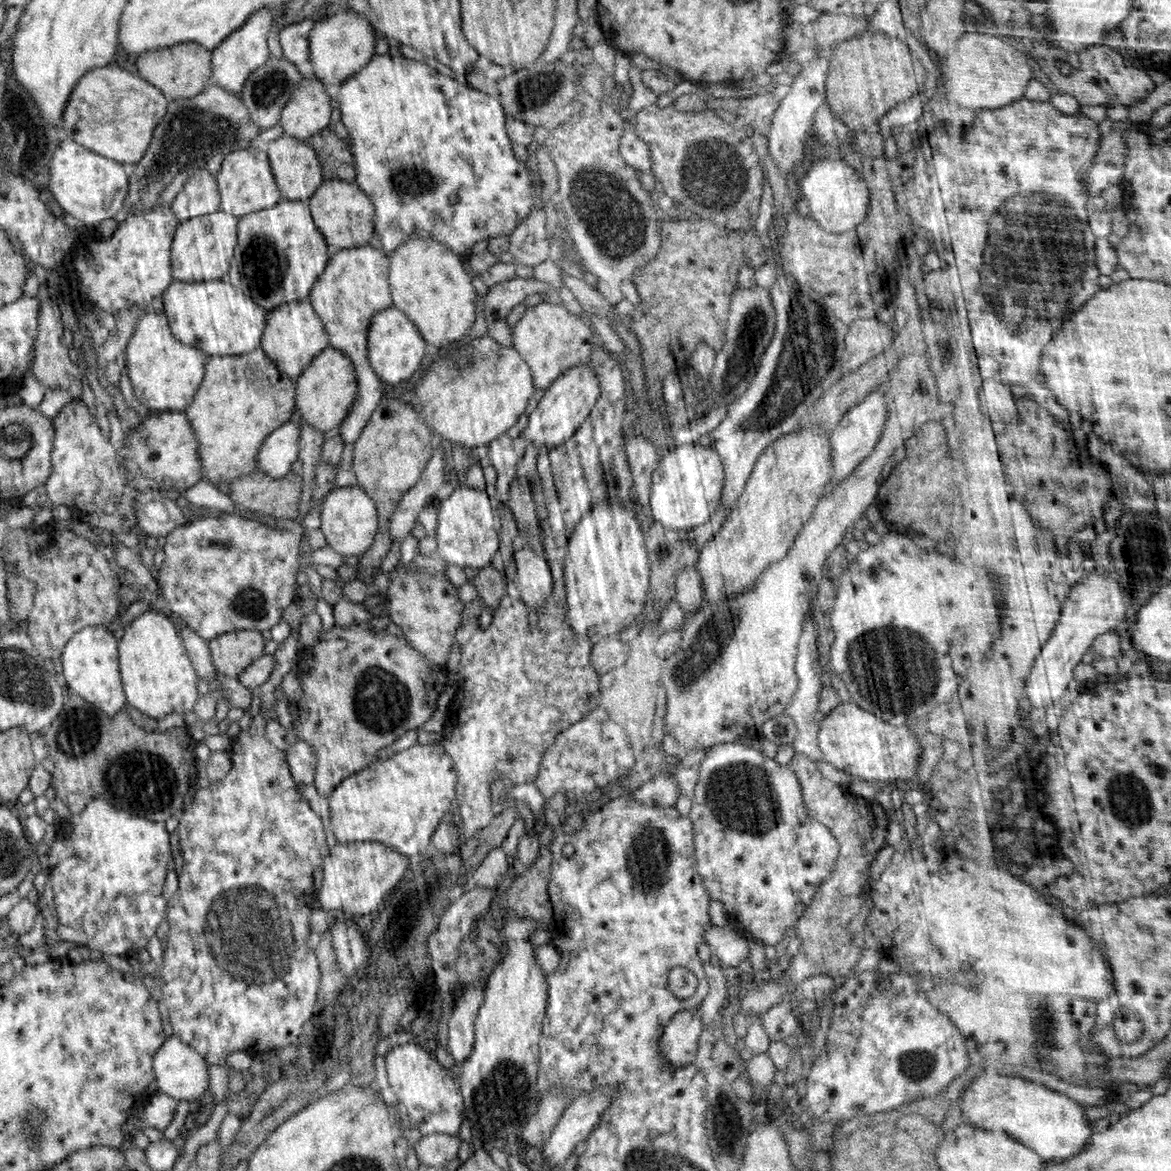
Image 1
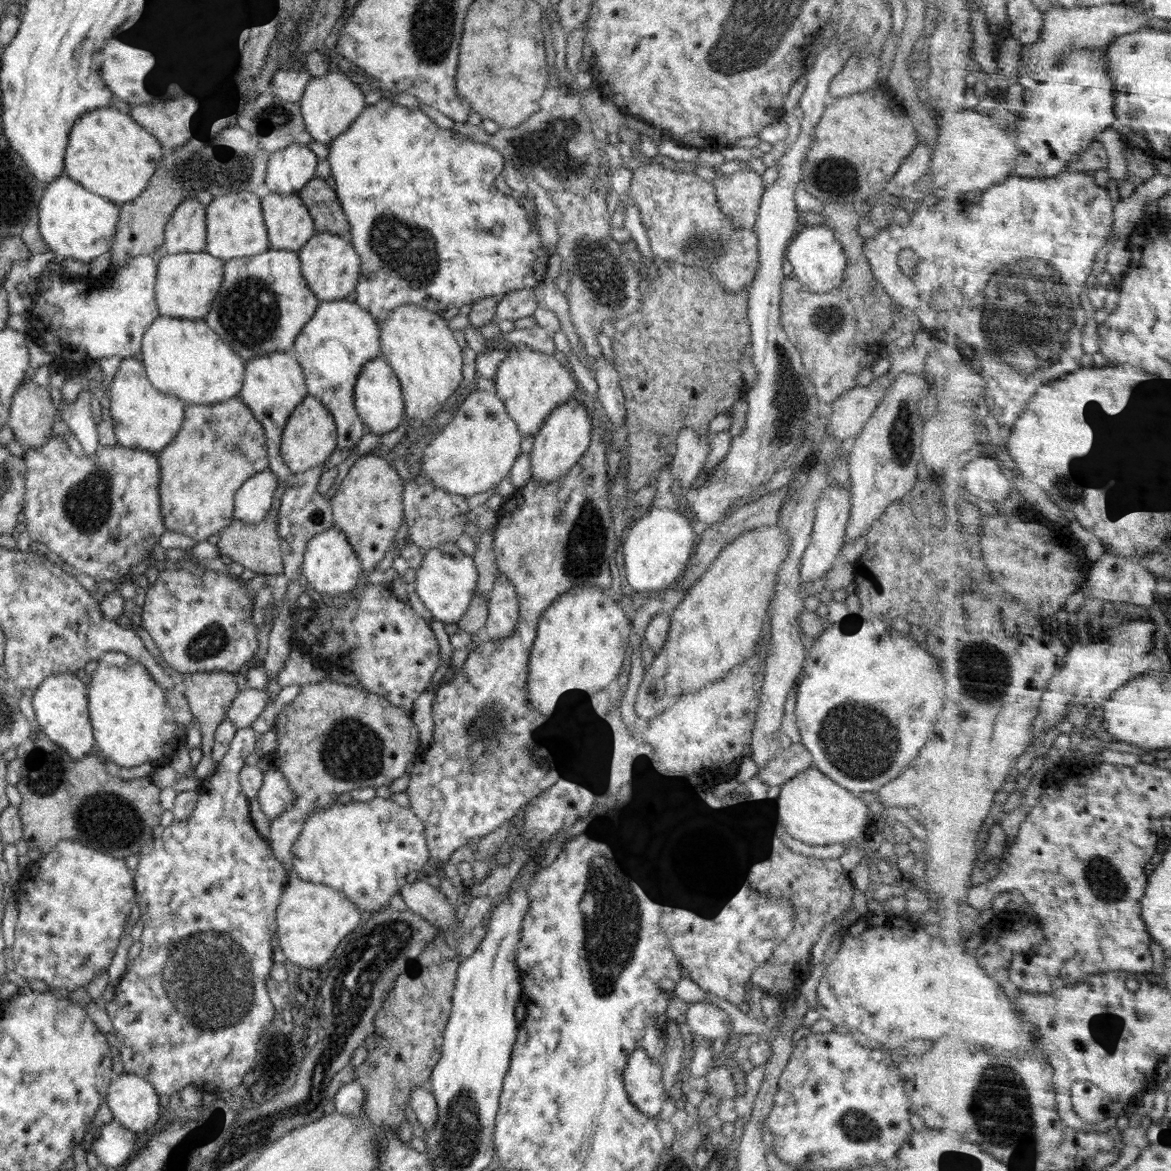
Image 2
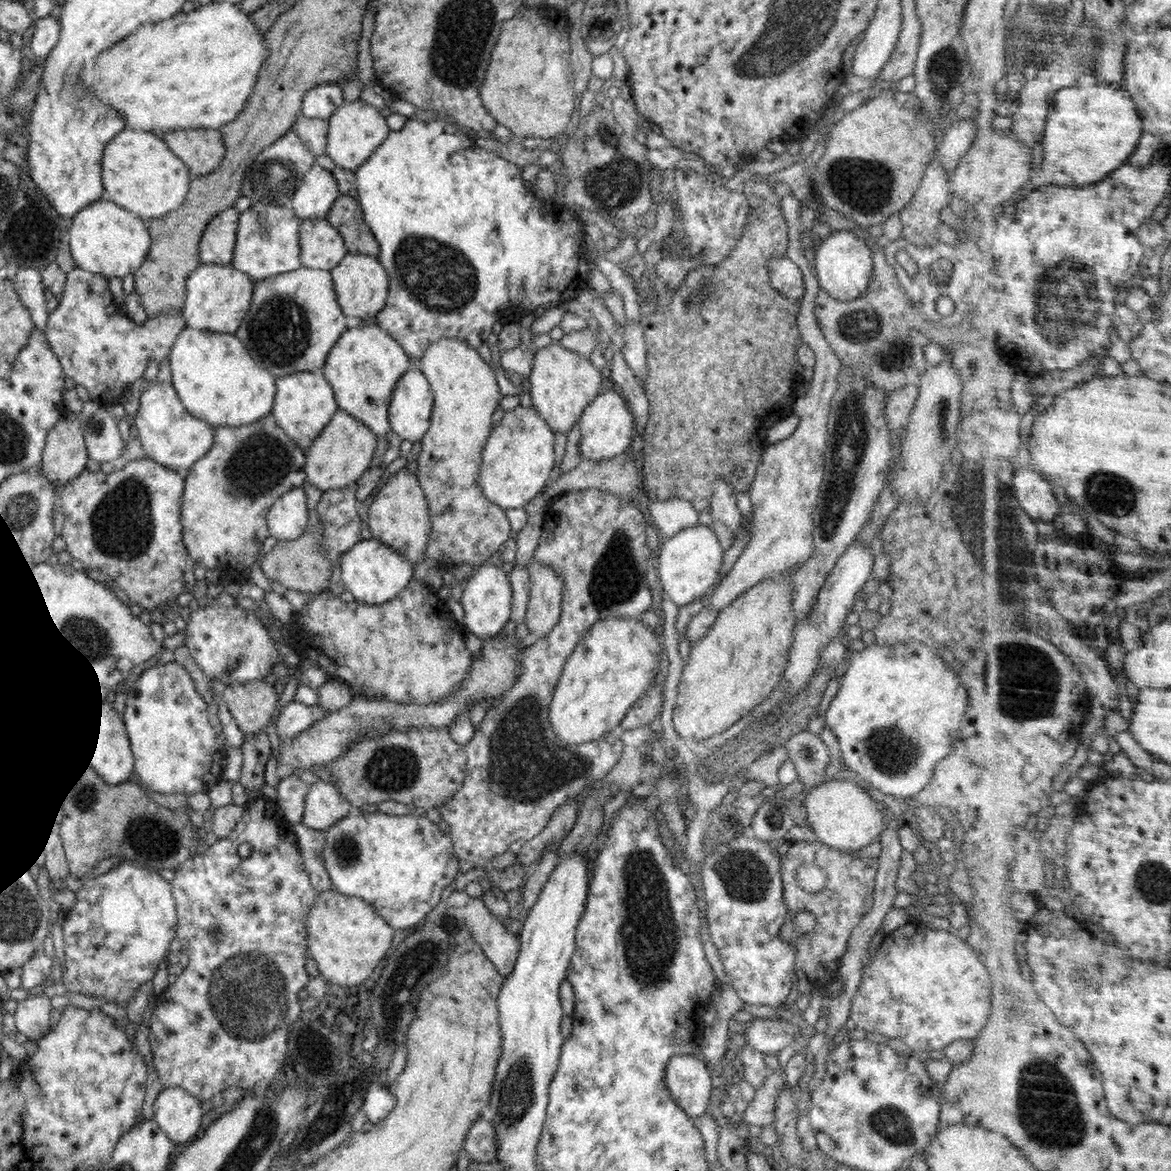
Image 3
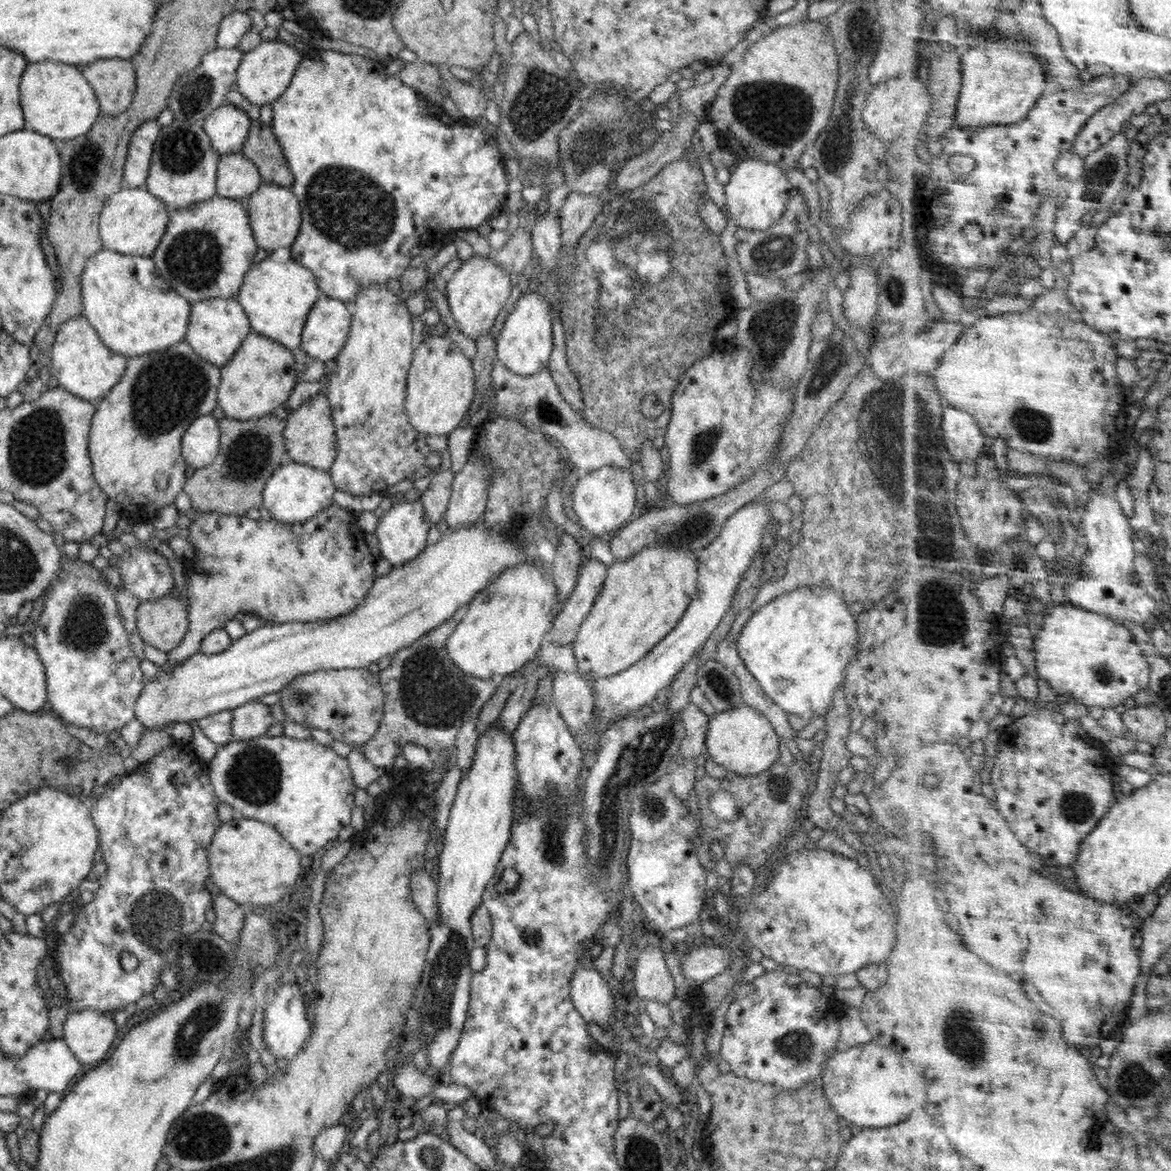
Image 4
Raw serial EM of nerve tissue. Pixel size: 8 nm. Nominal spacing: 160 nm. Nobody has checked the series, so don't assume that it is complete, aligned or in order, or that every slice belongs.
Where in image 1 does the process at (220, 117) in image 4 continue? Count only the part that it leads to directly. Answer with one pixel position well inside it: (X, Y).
(309, 112)

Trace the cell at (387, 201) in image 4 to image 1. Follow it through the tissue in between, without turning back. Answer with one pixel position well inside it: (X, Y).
(434, 156)

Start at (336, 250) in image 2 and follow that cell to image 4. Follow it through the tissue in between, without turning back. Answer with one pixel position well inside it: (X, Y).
(274, 213)

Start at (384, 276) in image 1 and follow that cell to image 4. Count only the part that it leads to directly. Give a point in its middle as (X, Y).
(277, 298)

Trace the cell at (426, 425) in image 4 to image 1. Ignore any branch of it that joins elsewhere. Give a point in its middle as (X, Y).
(478, 389)

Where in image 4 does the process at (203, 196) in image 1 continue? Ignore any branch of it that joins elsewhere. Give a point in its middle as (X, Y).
(137, 167)

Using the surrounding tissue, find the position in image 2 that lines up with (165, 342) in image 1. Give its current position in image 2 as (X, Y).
(153, 382)

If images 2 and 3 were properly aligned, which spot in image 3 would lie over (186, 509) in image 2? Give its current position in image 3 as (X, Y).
(225, 526)

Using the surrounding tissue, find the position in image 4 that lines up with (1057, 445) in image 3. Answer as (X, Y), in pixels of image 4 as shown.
(978, 374)

